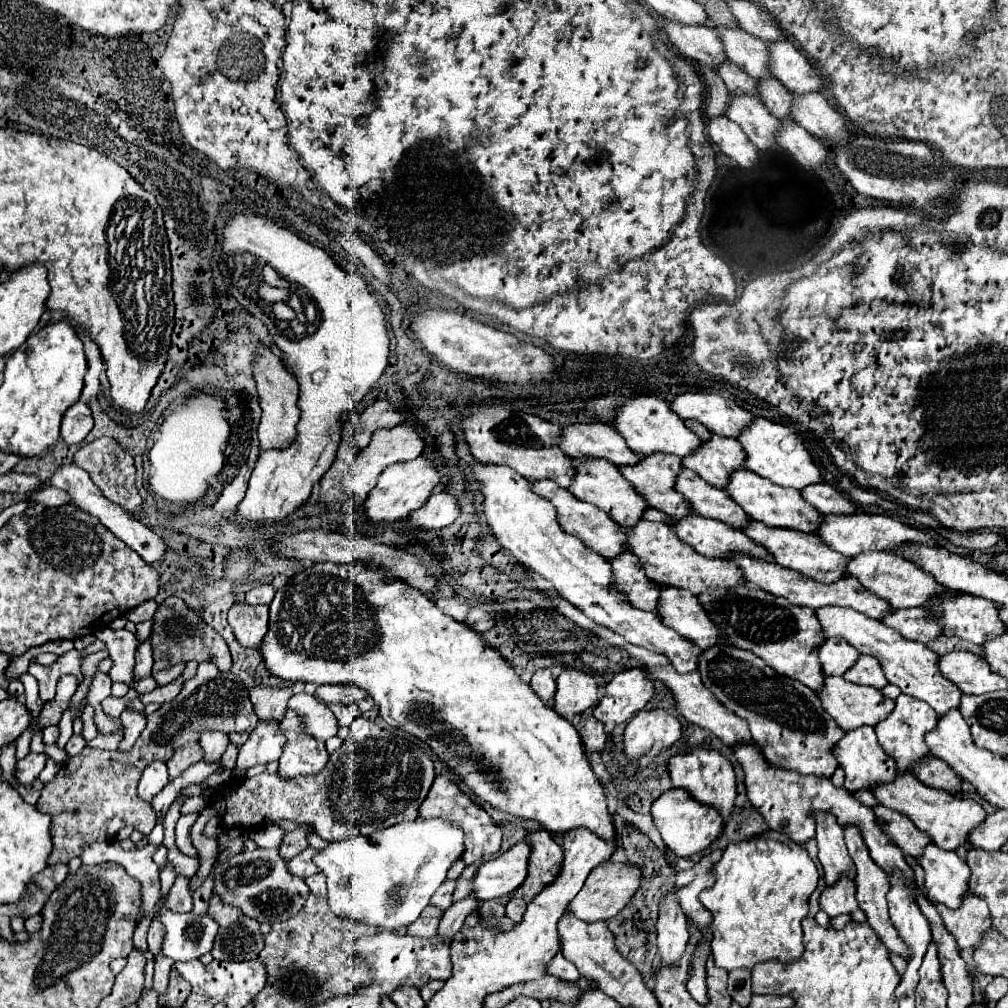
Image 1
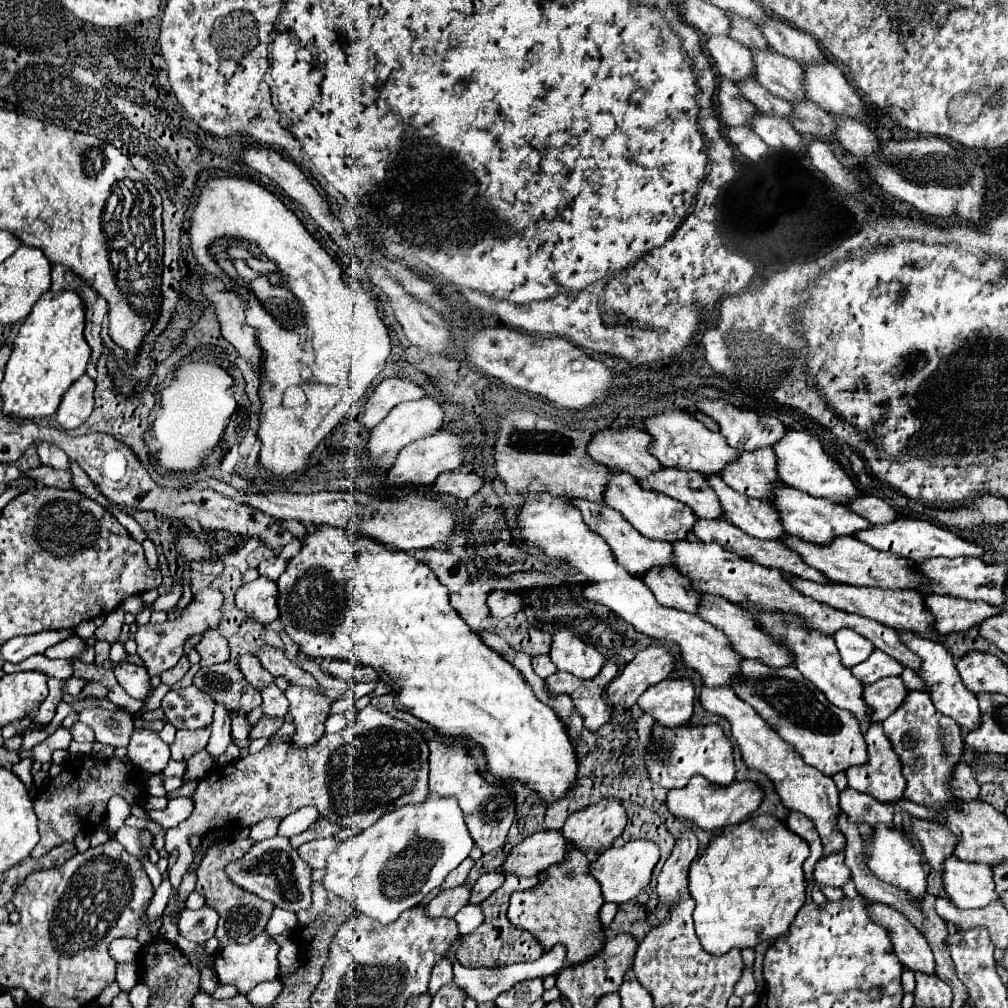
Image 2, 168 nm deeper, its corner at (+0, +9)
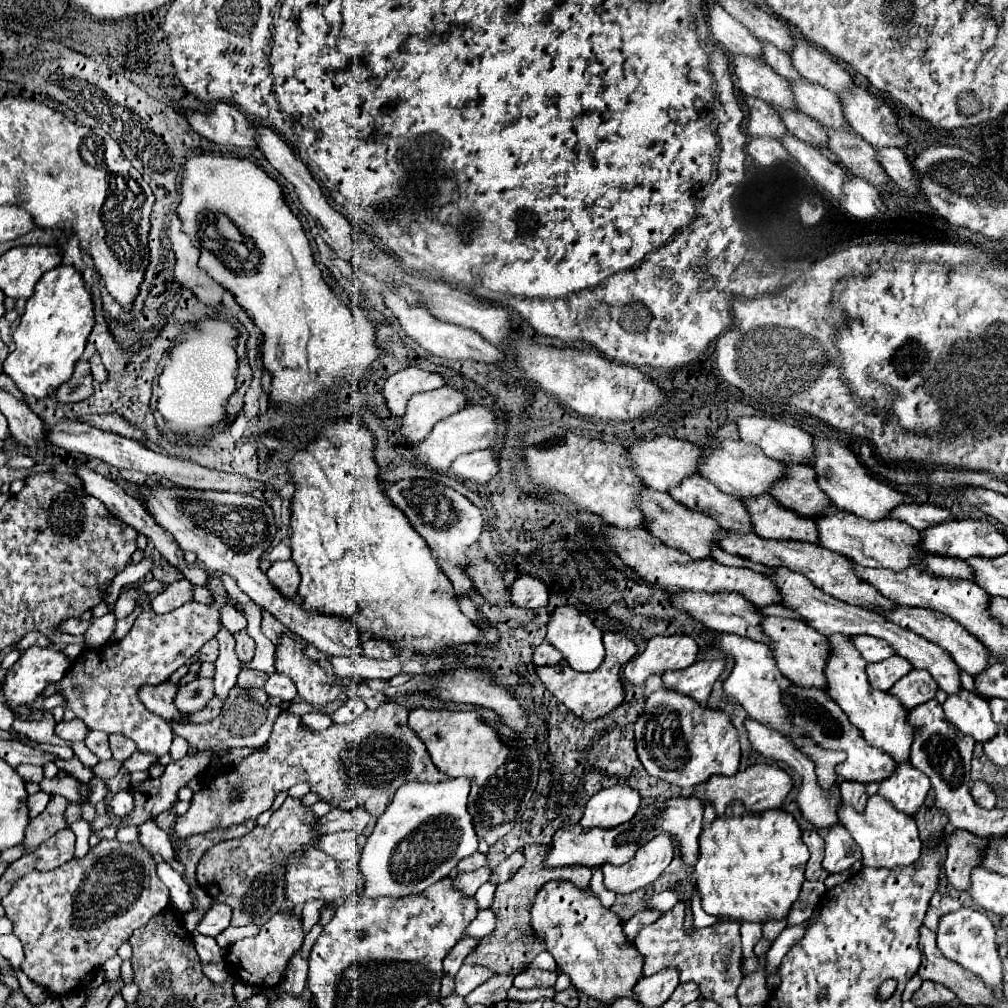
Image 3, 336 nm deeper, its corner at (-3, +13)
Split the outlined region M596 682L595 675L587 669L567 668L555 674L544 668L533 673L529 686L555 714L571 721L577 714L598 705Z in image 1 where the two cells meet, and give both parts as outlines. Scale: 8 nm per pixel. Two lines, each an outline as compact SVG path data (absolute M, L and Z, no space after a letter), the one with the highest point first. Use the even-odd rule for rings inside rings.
M544 668L533 673L529 683L532 690L537 692L540 699L549 707L551 707L554 695L556 694L557 684L555 677L555 672L549 670L549 668Z
M587 669L561 670L555 677L557 688L551 708L554 713L568 721L588 708L598 705L598 688L595 675Z

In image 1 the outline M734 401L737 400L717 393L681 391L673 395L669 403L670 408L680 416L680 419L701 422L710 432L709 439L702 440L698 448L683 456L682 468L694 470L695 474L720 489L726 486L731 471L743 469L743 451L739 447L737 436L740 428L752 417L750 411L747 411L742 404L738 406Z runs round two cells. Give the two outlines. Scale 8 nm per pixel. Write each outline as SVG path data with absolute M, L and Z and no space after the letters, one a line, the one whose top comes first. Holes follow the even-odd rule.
M681 391L671 397L669 405L680 419L693 419L709 432L737 438L740 428L752 415L734 401L737 400L717 393Z
M710 432L709 439L681 459L683 469L694 470L706 482L723 489L731 471L743 469L743 451L737 438Z

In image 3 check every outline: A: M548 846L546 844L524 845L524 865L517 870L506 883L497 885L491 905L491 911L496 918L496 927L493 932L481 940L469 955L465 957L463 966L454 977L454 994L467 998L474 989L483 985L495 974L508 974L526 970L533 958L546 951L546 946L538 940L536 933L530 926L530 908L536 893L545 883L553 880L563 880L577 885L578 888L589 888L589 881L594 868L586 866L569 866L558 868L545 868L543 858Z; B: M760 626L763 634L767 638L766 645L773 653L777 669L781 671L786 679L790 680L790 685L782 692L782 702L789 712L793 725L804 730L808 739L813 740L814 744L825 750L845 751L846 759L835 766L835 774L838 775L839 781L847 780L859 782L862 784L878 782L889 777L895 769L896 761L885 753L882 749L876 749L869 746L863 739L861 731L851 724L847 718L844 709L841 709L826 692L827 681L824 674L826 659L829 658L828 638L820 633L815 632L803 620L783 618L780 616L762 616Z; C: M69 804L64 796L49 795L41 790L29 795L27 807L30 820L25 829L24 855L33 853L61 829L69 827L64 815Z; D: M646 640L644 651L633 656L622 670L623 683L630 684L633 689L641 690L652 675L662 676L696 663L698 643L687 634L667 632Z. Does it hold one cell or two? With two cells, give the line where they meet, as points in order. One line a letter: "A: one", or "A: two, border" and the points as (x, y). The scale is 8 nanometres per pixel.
A: two, border (464, 964), (481, 965), (495, 973)
B: two, border (790, 682), (797, 682), (804, 686), (813, 685), (825, 689)
C: two, border (52, 795), (46, 806), (30, 818)
D: one

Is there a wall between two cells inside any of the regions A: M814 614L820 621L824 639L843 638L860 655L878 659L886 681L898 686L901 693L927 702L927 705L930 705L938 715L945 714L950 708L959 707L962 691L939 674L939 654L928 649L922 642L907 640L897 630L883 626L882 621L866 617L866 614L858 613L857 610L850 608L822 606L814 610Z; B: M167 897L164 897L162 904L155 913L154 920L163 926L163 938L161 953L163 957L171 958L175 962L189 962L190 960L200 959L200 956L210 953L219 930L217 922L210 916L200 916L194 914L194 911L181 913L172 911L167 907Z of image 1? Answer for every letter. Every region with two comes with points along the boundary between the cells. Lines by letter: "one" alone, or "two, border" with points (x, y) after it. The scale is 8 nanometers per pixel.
A: one
B: one

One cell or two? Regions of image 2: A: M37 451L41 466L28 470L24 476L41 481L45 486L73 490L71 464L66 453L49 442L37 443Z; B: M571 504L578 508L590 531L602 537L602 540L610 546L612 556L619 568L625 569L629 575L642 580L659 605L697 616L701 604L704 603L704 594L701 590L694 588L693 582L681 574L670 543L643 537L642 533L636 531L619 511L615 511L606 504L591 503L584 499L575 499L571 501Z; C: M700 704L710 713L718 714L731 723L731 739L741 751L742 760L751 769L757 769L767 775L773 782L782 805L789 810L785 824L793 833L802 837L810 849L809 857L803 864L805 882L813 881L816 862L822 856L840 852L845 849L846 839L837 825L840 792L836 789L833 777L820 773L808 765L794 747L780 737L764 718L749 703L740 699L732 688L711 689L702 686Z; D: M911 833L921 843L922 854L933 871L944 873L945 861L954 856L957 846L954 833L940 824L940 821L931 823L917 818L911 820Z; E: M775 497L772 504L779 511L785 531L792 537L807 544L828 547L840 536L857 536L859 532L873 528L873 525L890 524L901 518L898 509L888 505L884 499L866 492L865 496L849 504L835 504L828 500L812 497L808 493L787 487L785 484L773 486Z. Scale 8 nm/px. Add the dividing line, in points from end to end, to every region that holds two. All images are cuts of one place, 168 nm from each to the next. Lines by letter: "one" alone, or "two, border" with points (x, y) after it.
A: two, border (41, 465), (44, 464), (58, 469), (69, 470)
B: two, border (677, 568), (666, 567), (663, 570), (651, 570), (640, 579)
C: two, border (789, 812), (797, 811), (813, 824), (821, 840), (823, 855)
D: one
E: two, border (846, 505), (860, 515), (873, 524)

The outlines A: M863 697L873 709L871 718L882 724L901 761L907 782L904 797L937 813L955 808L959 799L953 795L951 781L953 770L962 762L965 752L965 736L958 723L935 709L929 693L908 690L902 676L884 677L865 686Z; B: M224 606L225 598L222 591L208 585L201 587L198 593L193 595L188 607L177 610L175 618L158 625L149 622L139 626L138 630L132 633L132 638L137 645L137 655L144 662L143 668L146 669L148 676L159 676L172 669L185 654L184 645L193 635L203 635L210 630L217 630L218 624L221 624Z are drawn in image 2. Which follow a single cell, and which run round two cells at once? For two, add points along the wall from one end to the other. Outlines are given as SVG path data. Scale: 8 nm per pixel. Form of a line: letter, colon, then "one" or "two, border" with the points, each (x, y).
A: two, border (909, 690), (903, 703), (880, 723)
B: one

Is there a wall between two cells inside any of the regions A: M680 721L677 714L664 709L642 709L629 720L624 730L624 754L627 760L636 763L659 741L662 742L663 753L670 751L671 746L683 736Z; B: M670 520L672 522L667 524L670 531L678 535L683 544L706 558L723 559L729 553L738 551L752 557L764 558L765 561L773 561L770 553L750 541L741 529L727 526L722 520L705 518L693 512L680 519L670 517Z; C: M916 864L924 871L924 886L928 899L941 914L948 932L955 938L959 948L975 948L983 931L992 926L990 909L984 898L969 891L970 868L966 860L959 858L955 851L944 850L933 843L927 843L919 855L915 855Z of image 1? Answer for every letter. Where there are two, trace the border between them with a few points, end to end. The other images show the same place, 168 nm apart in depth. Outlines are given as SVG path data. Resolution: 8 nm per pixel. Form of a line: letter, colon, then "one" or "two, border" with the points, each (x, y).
A: one
B: one
C: two, border (968, 891), (961, 897), (955, 908), (939, 902), (935, 904)

